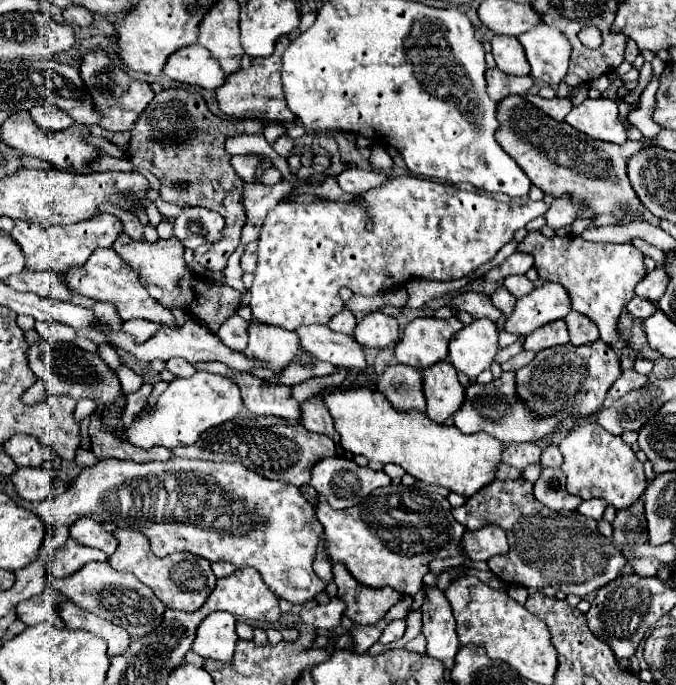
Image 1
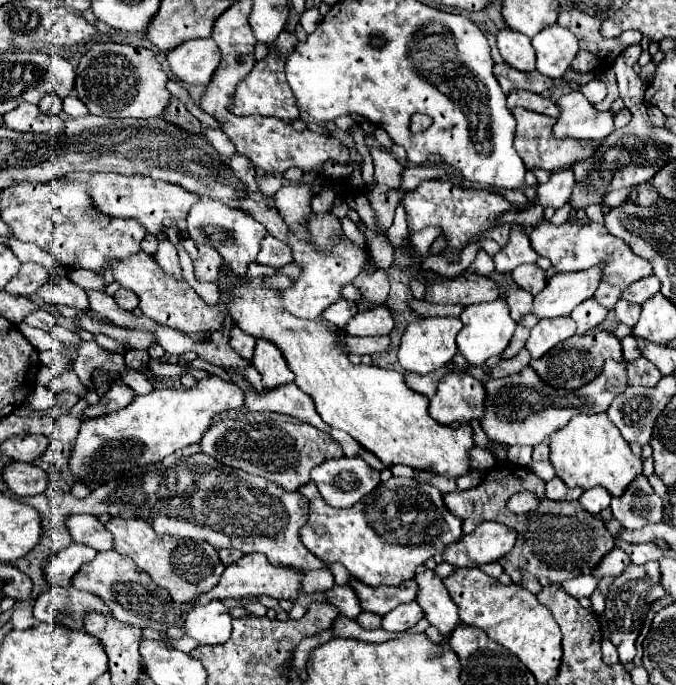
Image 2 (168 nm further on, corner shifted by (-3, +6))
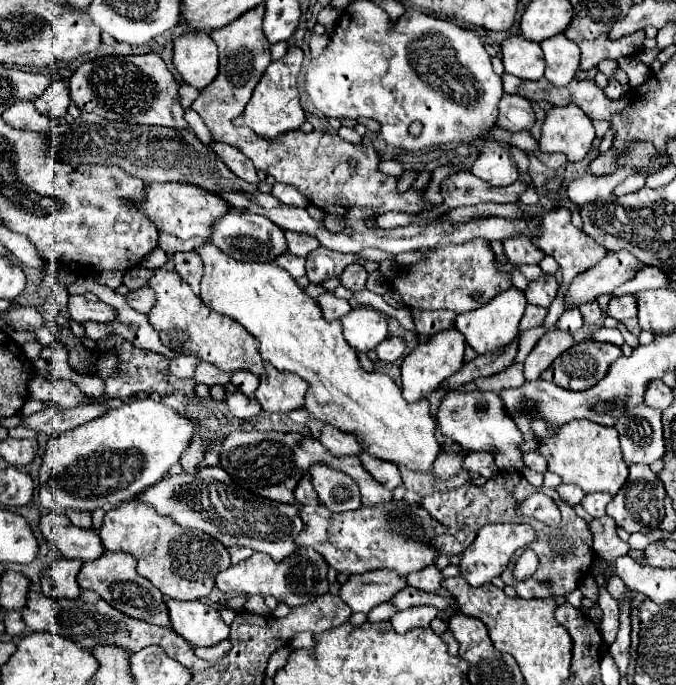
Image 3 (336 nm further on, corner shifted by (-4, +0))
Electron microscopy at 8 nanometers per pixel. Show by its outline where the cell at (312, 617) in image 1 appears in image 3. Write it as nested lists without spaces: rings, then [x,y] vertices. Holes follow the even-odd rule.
[[[376,571],[376,573],[364,573],[360,577],[350,577],[338,591],[338,597],[352,609],[360,613],[372,611],[376,605],[388,601],[392,593],[406,587],[400,577],[392,577],[392,573]]]

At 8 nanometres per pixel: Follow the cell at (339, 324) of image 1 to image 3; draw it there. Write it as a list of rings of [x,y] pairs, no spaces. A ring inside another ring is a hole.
[[[324,293],[318,297],[318,305],[322,309],[322,315],[326,321],[338,321],[346,313],[352,311],[350,303],[346,299],[338,299],[334,293]]]

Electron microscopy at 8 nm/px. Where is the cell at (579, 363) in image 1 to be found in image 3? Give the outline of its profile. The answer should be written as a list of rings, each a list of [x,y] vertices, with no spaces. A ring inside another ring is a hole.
[[[588,339],[556,357],[540,377],[570,391],[584,391],[596,385],[606,375],[610,363],[620,355],[618,345]]]

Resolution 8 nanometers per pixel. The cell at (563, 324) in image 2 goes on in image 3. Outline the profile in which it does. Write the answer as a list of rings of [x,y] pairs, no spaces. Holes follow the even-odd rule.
[[[550,329],[542,335],[542,339],[534,345],[534,349],[530,351],[530,355],[524,361],[524,377],[530,379],[538,379],[540,373],[544,369],[548,369],[548,365],[566,349],[570,349],[574,345],[574,337],[568,331],[562,329]]]

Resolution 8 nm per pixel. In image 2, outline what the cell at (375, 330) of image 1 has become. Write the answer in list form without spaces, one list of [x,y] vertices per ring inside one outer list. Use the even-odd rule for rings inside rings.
[[[379,305],[367,311],[359,311],[355,317],[351,317],[345,331],[347,335],[367,337],[367,335],[389,335],[391,329],[393,329],[391,311]]]

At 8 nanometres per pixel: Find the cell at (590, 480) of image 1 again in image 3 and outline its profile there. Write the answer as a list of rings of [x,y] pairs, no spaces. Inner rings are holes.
[[[538,419],[532,421],[532,429],[538,433],[538,439],[544,439],[538,451],[546,457],[548,471],[556,473],[562,479],[562,483],[574,483],[584,493],[606,491],[610,495],[616,495],[628,479],[628,463],[622,457],[618,433],[614,427],[582,419],[570,421],[564,427],[560,427],[556,435],[550,435],[548,423]]]

